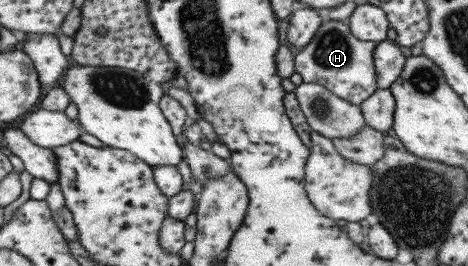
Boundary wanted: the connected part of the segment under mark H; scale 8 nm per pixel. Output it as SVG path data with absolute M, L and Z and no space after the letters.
M325 21L314 39L296 55L296 71L306 83L317 83L337 96L362 105L380 89L376 73L375 41L361 41L345 21Z

